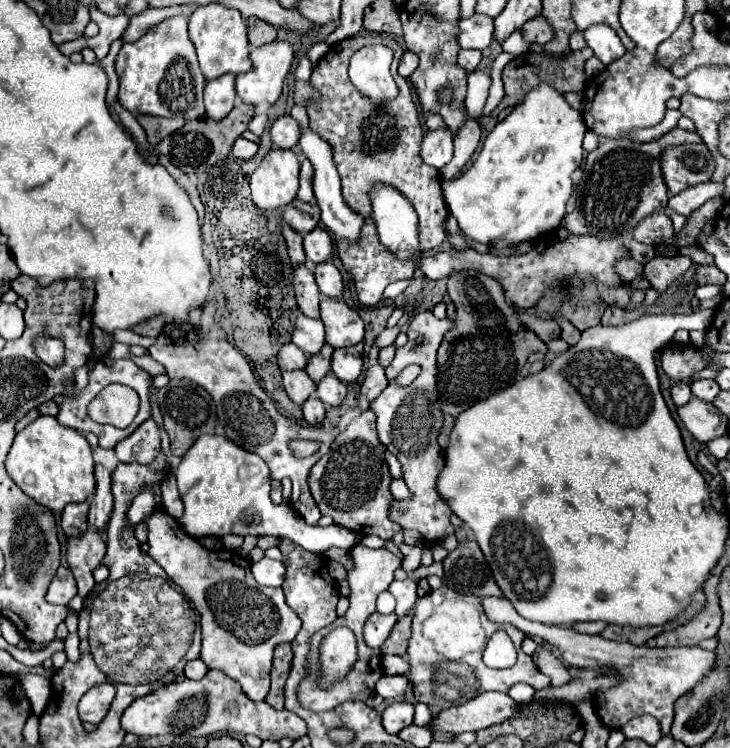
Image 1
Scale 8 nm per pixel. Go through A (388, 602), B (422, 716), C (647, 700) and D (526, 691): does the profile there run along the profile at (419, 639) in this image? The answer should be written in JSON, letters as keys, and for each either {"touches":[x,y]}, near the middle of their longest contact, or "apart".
{"A":"apart","B":{"touches":[429,709]},"C":{"touches":[499,623]},"D":{"touches":[521,682]}}

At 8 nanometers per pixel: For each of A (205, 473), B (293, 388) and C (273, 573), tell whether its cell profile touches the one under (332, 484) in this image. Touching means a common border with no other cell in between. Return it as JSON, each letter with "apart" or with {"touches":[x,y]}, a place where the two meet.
{"A":{"touches":[347,528]},"B":"apart","C":"apart"}

